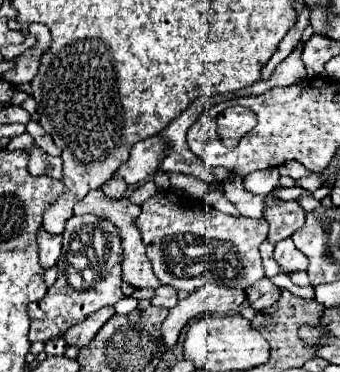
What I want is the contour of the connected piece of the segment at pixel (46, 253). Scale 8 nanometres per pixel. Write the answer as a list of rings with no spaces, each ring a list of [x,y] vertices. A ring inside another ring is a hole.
[[[43,228],[37,232],[37,242],[39,242],[39,258],[43,268],[51,268],[57,264],[57,258],[61,254],[61,234],[53,236],[47,234]]]

